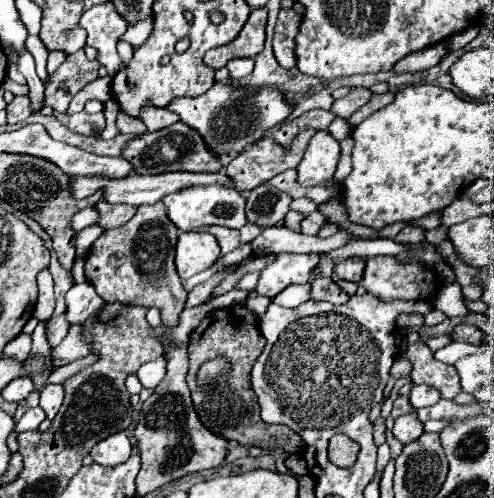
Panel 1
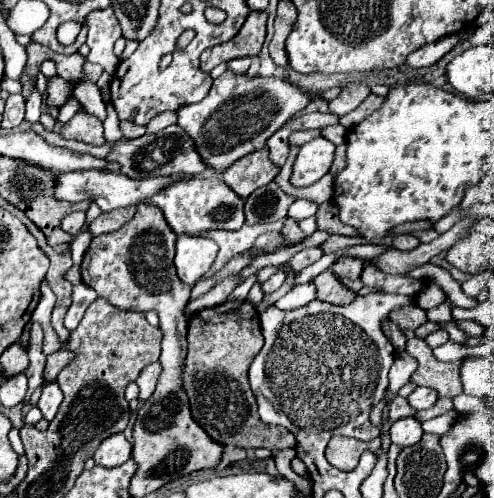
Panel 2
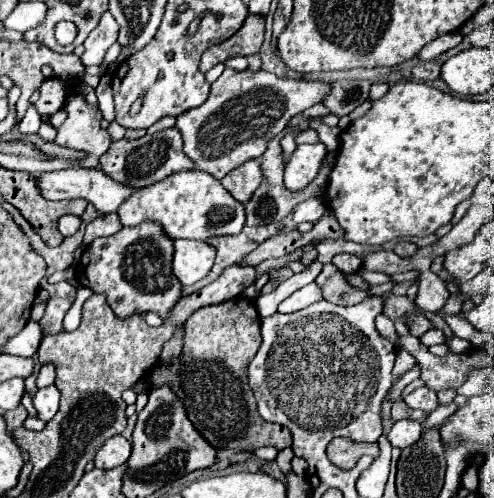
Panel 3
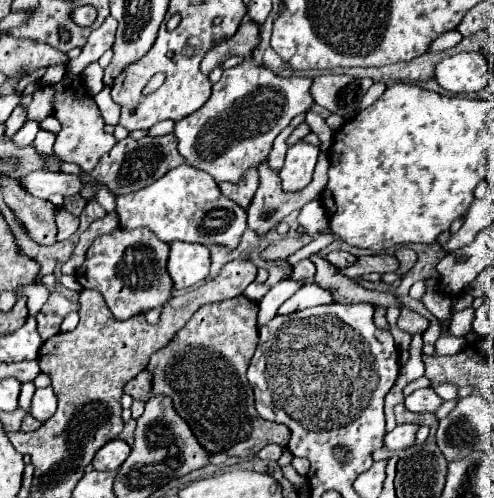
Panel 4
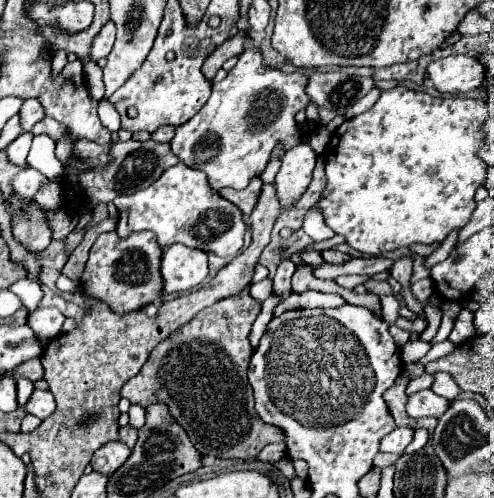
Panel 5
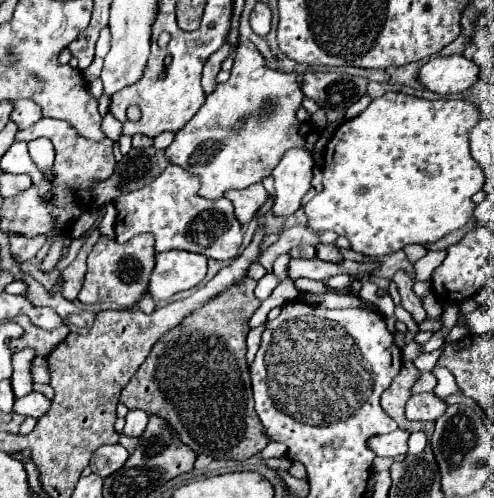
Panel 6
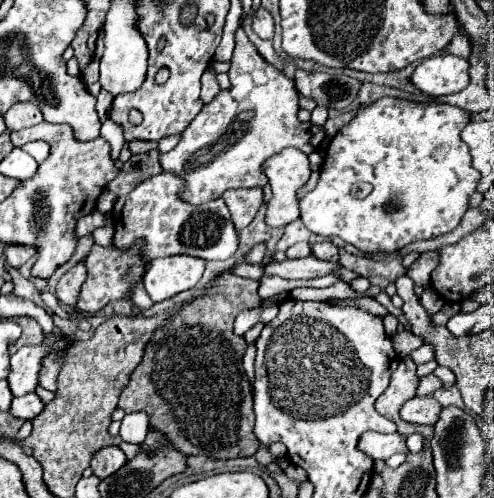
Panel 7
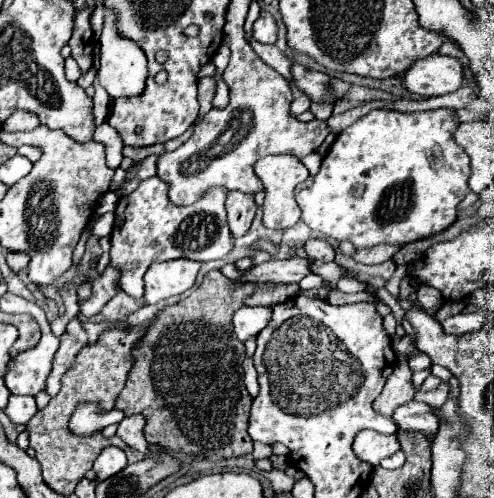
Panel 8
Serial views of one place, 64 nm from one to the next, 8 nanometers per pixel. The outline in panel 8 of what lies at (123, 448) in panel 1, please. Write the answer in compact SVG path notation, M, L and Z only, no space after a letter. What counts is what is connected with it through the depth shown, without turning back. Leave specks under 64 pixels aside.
M116 446L104 448L100 452L100 456L94 460L94 472L96 472L98 482L118 474L124 466L126 466L126 454L124 454L124 450L120 450Z

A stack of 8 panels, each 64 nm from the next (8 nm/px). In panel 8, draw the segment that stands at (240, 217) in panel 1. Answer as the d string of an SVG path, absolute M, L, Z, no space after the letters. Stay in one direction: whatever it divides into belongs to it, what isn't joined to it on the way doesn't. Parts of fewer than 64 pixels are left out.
M152 176L128 194L122 196L114 210L114 230L112 230L112 248L110 248L110 262L120 268L120 288L144 304L144 286L142 276L148 266L156 260L174 260L174 258L190 258L198 262L226 258L232 248L234 240L228 232L226 222L226 190L212 188L206 192L202 200L192 206L176 206L168 200L168 184L158 176Z

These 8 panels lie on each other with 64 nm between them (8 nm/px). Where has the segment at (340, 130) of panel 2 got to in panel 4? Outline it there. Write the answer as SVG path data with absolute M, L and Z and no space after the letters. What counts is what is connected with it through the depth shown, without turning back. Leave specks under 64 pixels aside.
M308 111L305 117L305 122L310 127L310 130L318 135L320 142L322 142L322 152L328 152L328 148L332 146L332 136L334 130L328 128L325 120L318 114Z

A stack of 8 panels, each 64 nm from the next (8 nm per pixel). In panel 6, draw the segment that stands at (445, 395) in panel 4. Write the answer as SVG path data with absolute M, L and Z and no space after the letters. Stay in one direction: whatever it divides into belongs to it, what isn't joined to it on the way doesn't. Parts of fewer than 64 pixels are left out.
M436 366L436 368L432 370L432 374L434 374L434 376L436 376L436 380L438 380L438 384L436 384L436 388L434 388L434 394L436 394L436 396L446 398L446 396L450 396L450 394L458 392L456 380L454 380L454 376L452 376L446 368Z

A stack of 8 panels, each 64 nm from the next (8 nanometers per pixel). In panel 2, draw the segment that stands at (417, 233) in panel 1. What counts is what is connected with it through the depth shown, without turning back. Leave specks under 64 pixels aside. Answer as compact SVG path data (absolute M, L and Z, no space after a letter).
M412 234L394 236L394 242L392 242L392 246L398 248L398 250L412 250L412 248L416 248L418 244L420 244L420 240L418 240L416 236L412 236Z

